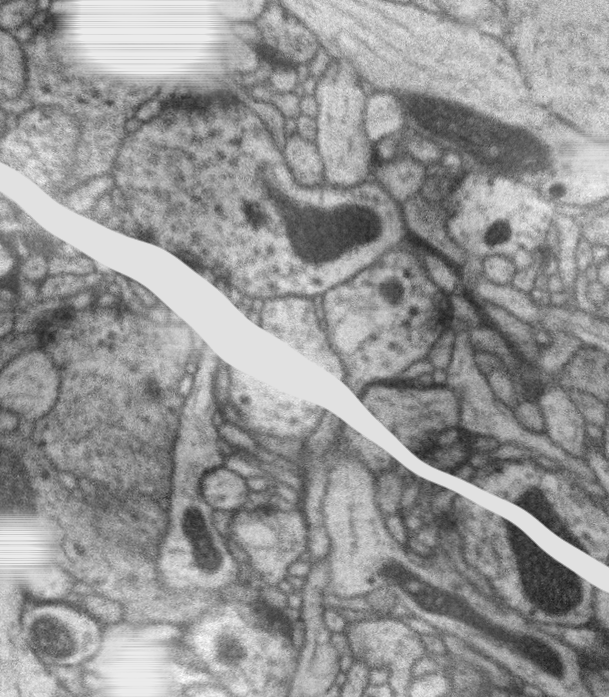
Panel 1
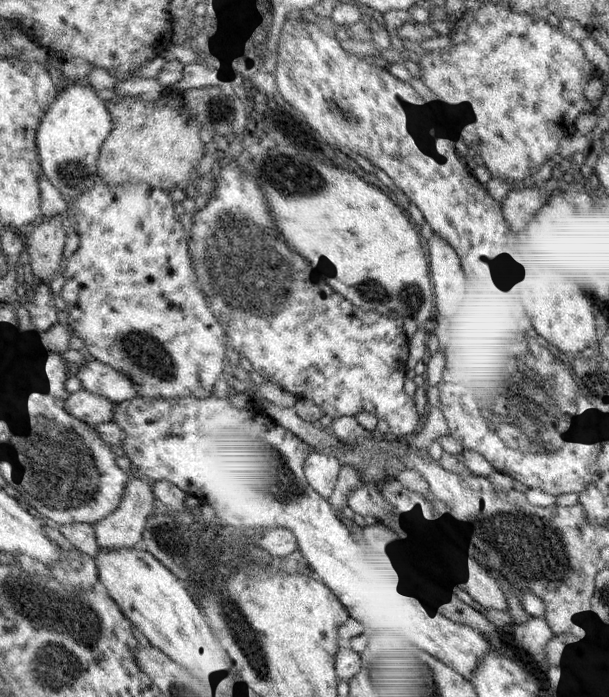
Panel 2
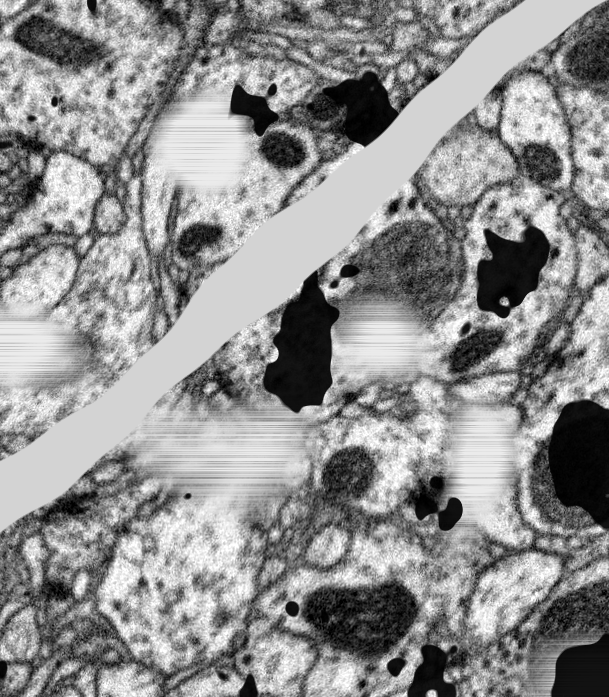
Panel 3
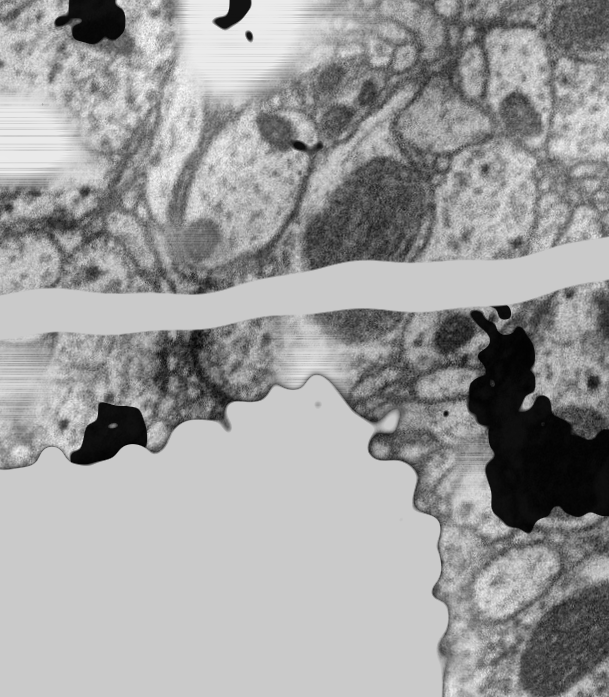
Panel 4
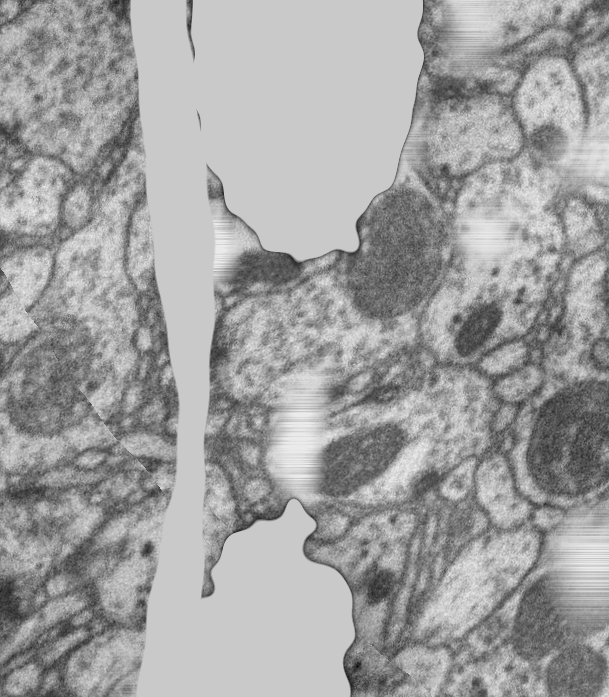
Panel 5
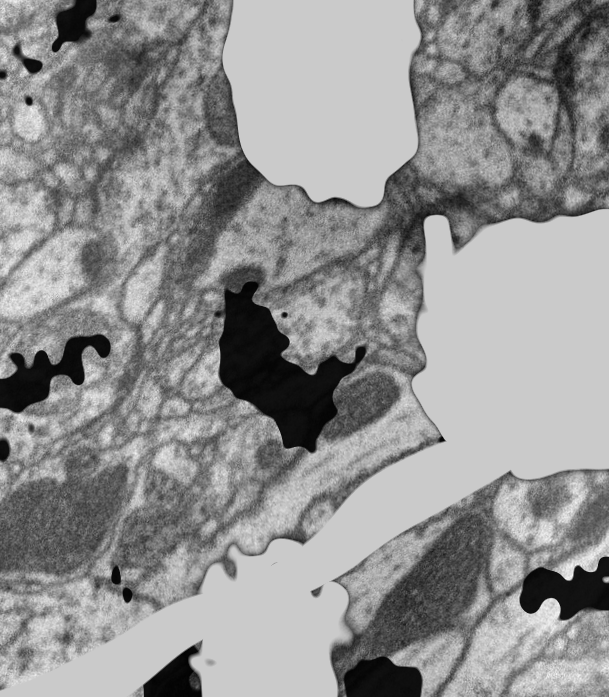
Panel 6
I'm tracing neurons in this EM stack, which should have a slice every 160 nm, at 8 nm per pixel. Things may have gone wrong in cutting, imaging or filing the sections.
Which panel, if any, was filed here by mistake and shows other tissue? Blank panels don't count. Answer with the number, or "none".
1

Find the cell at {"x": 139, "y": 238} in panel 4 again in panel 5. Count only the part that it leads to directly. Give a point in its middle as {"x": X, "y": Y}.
{"x": 78, "y": 206}

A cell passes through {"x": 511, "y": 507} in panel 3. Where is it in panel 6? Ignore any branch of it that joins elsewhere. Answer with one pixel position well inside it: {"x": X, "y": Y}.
{"x": 508, "y": 569}

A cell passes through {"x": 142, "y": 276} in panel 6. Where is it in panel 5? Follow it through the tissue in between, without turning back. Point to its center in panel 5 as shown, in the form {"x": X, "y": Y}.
{"x": 141, "y": 253}

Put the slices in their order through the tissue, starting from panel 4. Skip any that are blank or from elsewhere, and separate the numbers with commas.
4, 3, 5, 2, 6

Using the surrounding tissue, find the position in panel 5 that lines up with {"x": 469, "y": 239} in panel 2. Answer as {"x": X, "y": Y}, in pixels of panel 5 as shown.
{"x": 120, "y": 223}

